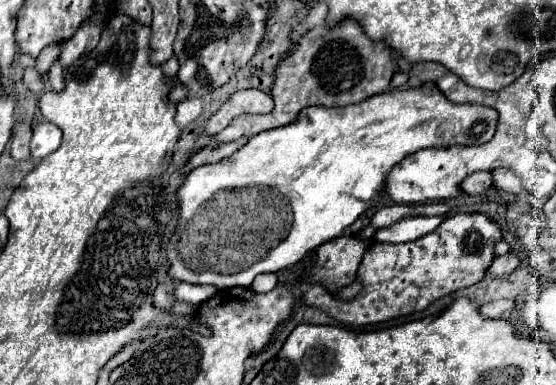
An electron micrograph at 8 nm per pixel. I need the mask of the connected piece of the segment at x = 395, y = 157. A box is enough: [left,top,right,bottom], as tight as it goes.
[165,84,497,290]

